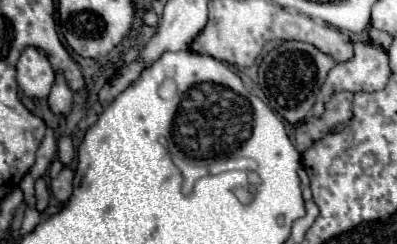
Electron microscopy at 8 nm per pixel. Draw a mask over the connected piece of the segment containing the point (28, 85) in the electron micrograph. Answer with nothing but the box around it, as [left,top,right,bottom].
[16,48,54,98]

